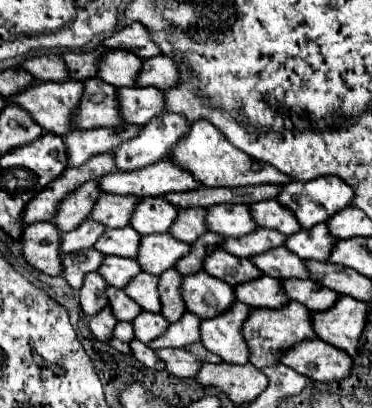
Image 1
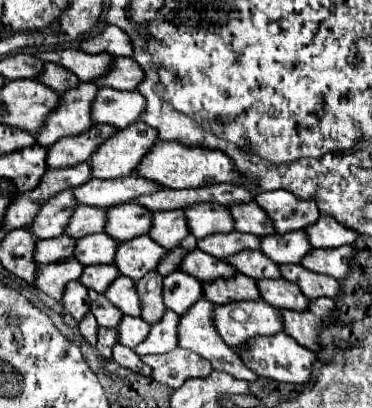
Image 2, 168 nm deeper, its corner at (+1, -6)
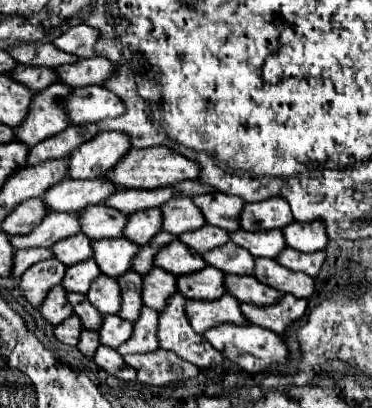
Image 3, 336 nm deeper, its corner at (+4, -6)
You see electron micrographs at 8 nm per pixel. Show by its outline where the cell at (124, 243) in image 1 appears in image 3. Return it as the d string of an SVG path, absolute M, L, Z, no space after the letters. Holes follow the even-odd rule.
M83 232L73 238L65 238L65 242L57 242L51 250L53 250L55 258L65 262L67 266L73 266L73 264L79 264L83 260L93 258L91 238L87 238Z

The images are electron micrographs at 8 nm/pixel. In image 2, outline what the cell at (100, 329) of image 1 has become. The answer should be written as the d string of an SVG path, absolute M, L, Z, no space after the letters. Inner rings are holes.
M90 312L82 318L82 322L78 324L78 330L80 330L80 334L86 338L88 344L96 346L96 330L98 330L98 324L96 324L96 318L94 318Z

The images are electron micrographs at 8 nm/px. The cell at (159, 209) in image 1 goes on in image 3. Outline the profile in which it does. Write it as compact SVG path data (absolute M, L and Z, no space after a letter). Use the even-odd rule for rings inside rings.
M89 206L81 210L81 226L85 226L85 234L93 240L103 238L119 238L127 226L129 216L107 206Z

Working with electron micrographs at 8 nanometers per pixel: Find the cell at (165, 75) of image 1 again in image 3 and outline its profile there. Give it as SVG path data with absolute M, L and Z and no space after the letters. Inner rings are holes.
M97 56L89 60L79 60L73 66L59 66L57 74L61 82L67 82L69 86L83 88L91 84L101 84L109 78L109 74L115 72L115 66L111 60Z

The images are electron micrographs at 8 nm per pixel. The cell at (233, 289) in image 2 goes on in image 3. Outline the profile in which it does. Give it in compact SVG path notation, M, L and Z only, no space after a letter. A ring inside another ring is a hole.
M207 266L207 270L177 278L177 290L189 300L217 300L227 294L225 274L213 266Z

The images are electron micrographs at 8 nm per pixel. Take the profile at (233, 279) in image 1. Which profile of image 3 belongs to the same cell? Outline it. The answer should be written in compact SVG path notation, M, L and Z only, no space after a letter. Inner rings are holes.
M177 240L177 242L171 242L167 246L167 250L161 250L161 254L157 256L157 266L175 276L183 276L183 274L203 270L207 266L207 262L203 260L201 254L193 252L189 246L185 246L181 240Z

